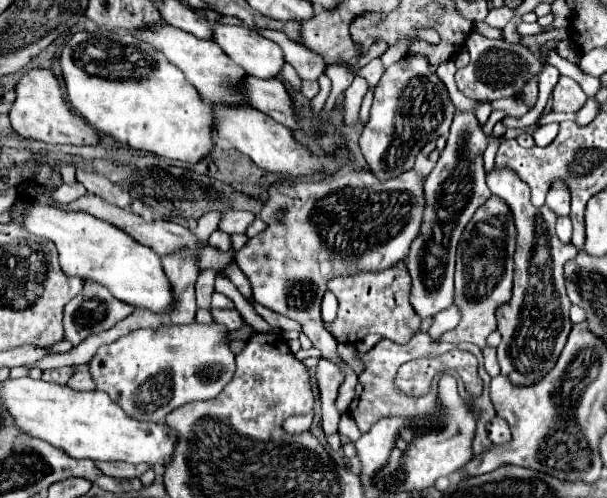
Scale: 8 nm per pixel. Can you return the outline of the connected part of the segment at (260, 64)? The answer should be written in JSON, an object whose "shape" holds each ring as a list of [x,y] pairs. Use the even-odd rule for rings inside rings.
{"shape":[[[215,23],[213,41],[237,63],[245,69],[245,73],[255,77],[277,77],[285,57],[279,45],[261,37],[257,31],[249,27],[235,27]]]}

